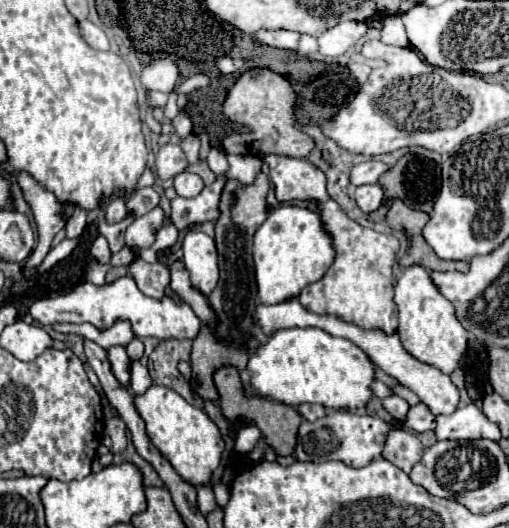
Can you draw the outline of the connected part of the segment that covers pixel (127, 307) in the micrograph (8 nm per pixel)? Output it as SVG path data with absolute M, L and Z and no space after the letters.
M130 276L118 278L118 280L114 280L110 284L102 284L102 286L82 282L70 294L36 300L30 306L30 314L42 326L52 326L52 324L58 324L58 322L76 322L76 324L90 322L100 330L108 330L116 322L128 320L134 336L138 336L138 338L154 336L154 338L160 338L160 340L168 340L168 338L172 338L172 340L186 340L186 338L194 340L200 332L200 320L188 304L178 306L168 296L164 296L162 300L144 296L136 288L136 284Z

